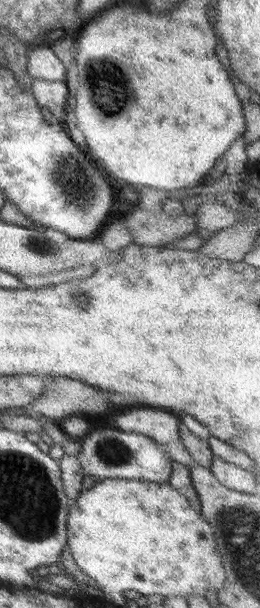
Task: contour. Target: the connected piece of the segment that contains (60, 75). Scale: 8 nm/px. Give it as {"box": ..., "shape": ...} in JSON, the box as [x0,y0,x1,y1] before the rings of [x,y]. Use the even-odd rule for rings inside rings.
{"box":[27,45,66,82],"shape":[[[50,45],[30,49],[27,55],[27,69],[34,79],[63,82],[66,78],[66,69],[52,52]]]}

